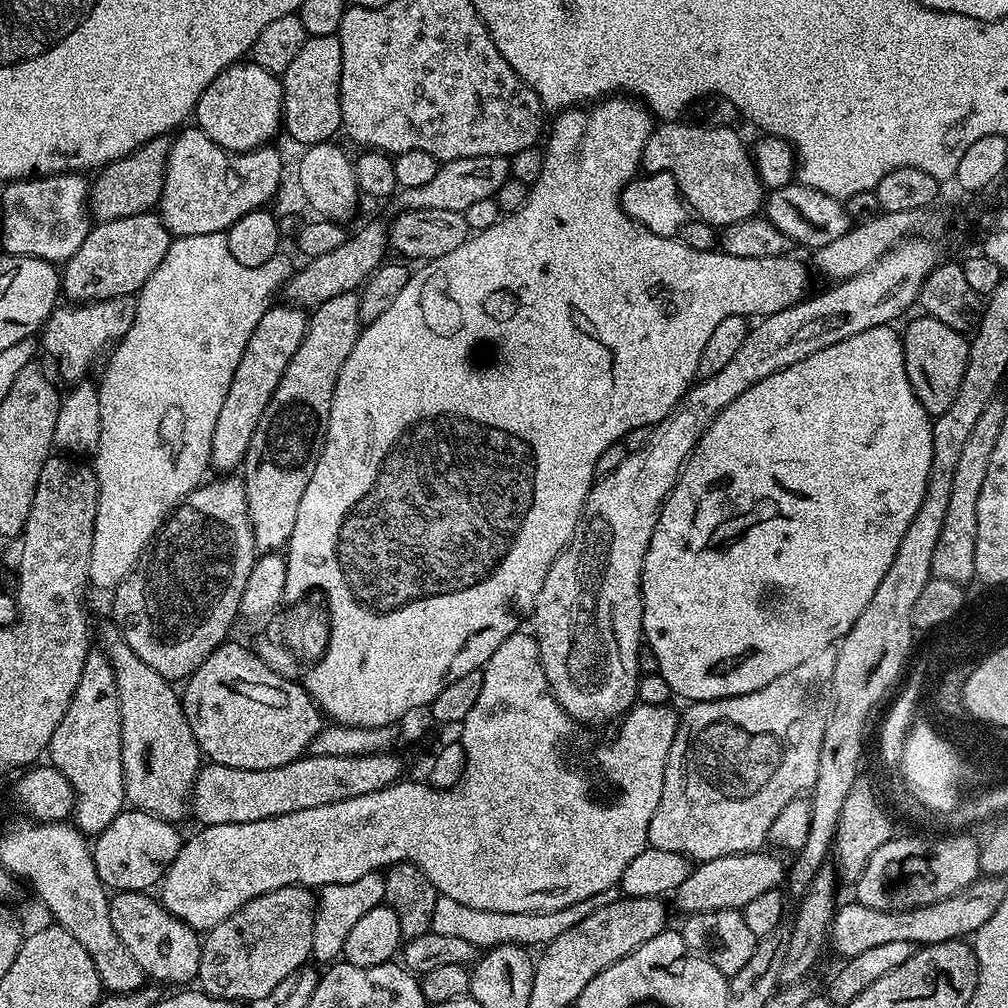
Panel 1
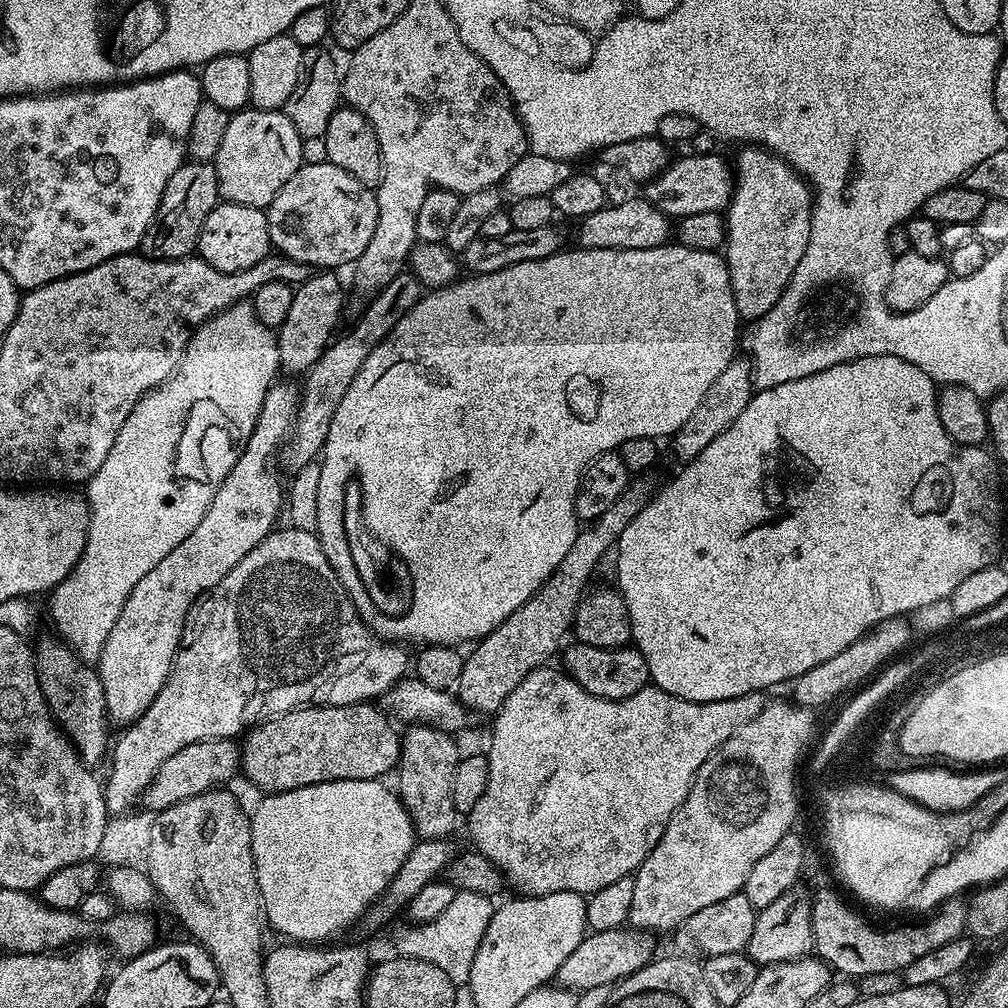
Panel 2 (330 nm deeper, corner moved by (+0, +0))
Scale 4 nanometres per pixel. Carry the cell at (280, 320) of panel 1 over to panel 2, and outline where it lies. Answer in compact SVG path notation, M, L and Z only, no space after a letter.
M320 270L309 275L305 284L294 291L294 302L290 302L290 310L286 313L286 322L276 332L280 367L286 373L305 373L318 362L318 358L328 349L337 331L336 323L340 320L340 311L344 308L344 288L335 271Z

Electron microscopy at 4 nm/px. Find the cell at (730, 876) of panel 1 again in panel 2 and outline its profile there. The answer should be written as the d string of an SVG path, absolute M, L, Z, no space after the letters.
M631 926L601 932L589 931L570 953L570 958L558 966L555 983L577 994L594 990L594 986L615 986L626 977L635 976L638 970L651 965L657 955L656 944L652 940L655 940L653 933L641 932L639 928Z

